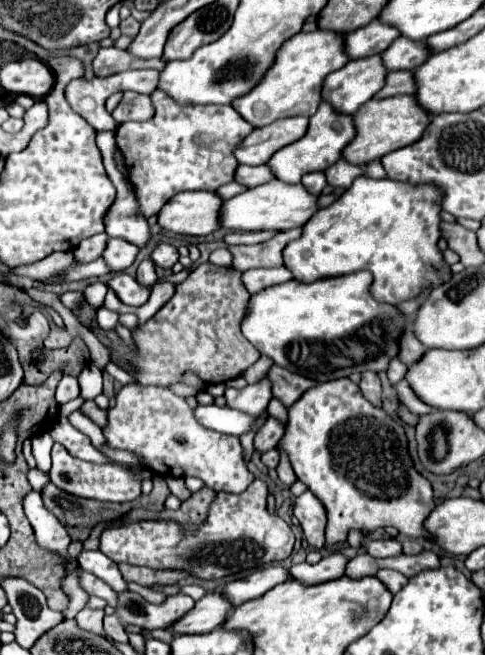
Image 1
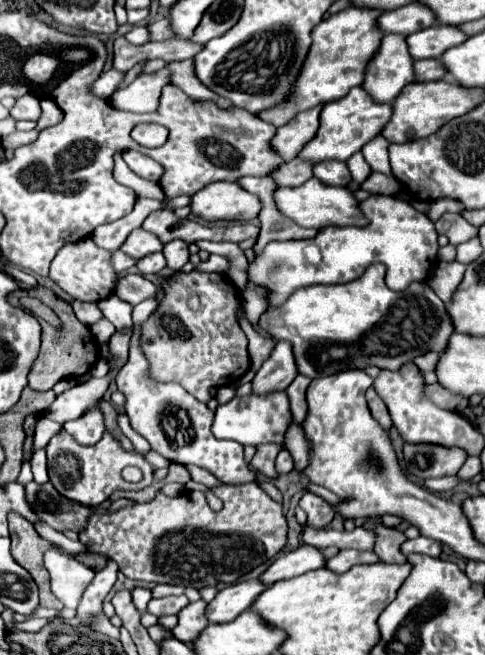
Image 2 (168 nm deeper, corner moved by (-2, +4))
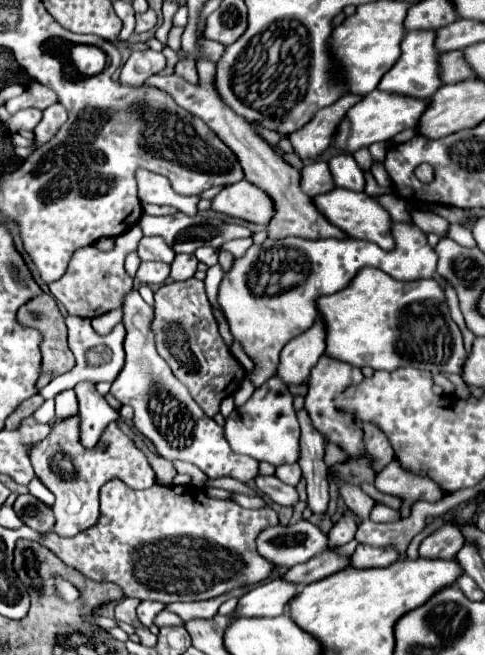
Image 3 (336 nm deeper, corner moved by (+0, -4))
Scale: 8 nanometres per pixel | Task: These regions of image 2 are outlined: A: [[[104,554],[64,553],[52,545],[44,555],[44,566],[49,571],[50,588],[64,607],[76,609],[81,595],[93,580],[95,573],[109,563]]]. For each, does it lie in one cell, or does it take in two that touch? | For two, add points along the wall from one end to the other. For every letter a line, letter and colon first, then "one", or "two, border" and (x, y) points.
A: two, border (67, 554), (90, 567), (95, 572)

